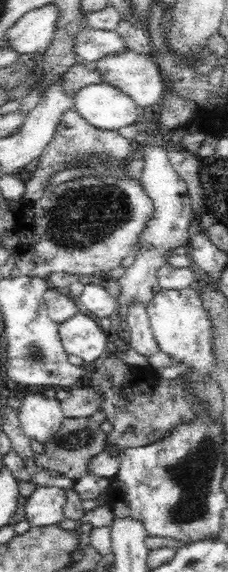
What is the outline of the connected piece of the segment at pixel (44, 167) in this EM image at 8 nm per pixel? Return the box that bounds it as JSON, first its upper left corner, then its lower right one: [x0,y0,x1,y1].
[21,110,138,201]

